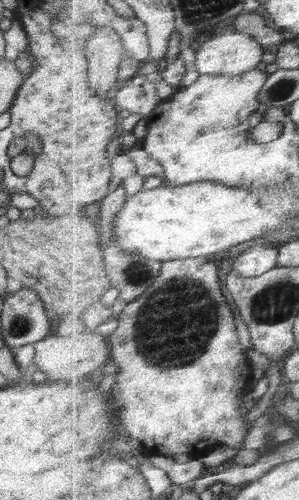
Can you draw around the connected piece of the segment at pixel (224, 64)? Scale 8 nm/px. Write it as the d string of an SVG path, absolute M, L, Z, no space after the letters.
M233 29L219 30L197 51L196 68L202 74L242 76L264 61L267 47L255 37Z

